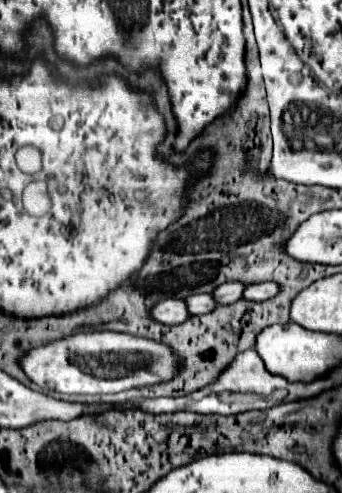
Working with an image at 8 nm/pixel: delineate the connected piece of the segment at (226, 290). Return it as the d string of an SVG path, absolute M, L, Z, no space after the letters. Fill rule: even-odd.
M226 282L226 284L220 284L220 288L214 288L212 296L214 296L216 304L226 306L226 304L240 300L242 290L244 290L244 284L240 284L240 282Z

